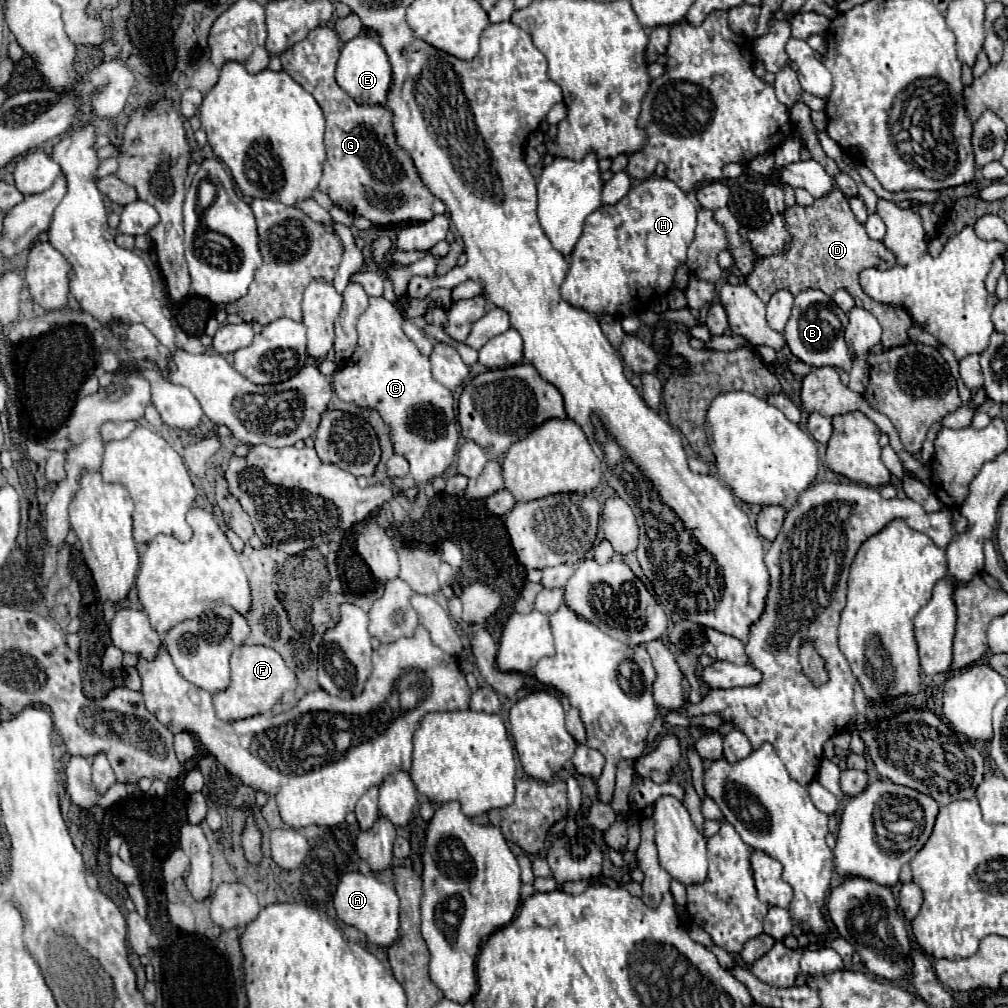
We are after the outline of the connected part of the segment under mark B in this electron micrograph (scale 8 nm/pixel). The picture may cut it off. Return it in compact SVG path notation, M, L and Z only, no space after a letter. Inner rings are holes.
M808 289L808 291L802 291L800 295L796 295L792 317L786 323L784 337L786 337L786 343L788 343L790 351L800 361L804 361L806 365L838 367L838 369L844 369L846 373L850 373L850 369L854 365L854 357L852 357L852 351L850 351L848 343L844 341L846 325L848 325L848 317L834 303L832 297L828 297L822 291Z

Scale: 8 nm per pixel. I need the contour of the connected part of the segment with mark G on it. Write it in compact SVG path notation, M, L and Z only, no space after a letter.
M316 27L312 29L300 43L290 47L286 53L282 53L282 69L298 83L302 85L312 97L318 101L324 119L326 119L326 153L328 159L324 163L324 175L320 181L320 191L326 193L338 207L346 209L348 213L362 215L370 219L374 225L388 225L388 223L400 223L400 221L428 221L434 217L432 213L432 203L434 195L428 191L428 187L422 183L418 169L400 149L396 143L396 133L392 129L392 111L384 105L358 105L354 99L344 93L336 79L334 79L334 69L336 69L336 59L340 55L340 39L334 29L330 27Z

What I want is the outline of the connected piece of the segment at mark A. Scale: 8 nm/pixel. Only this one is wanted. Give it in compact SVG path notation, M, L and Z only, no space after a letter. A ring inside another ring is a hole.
M360 871L346 873L336 889L334 895L334 907L338 913L338 919L344 921L346 925L356 927L362 931L370 943L378 947L390 947L398 939L398 895L394 887L384 885L372 875L362 875Z

